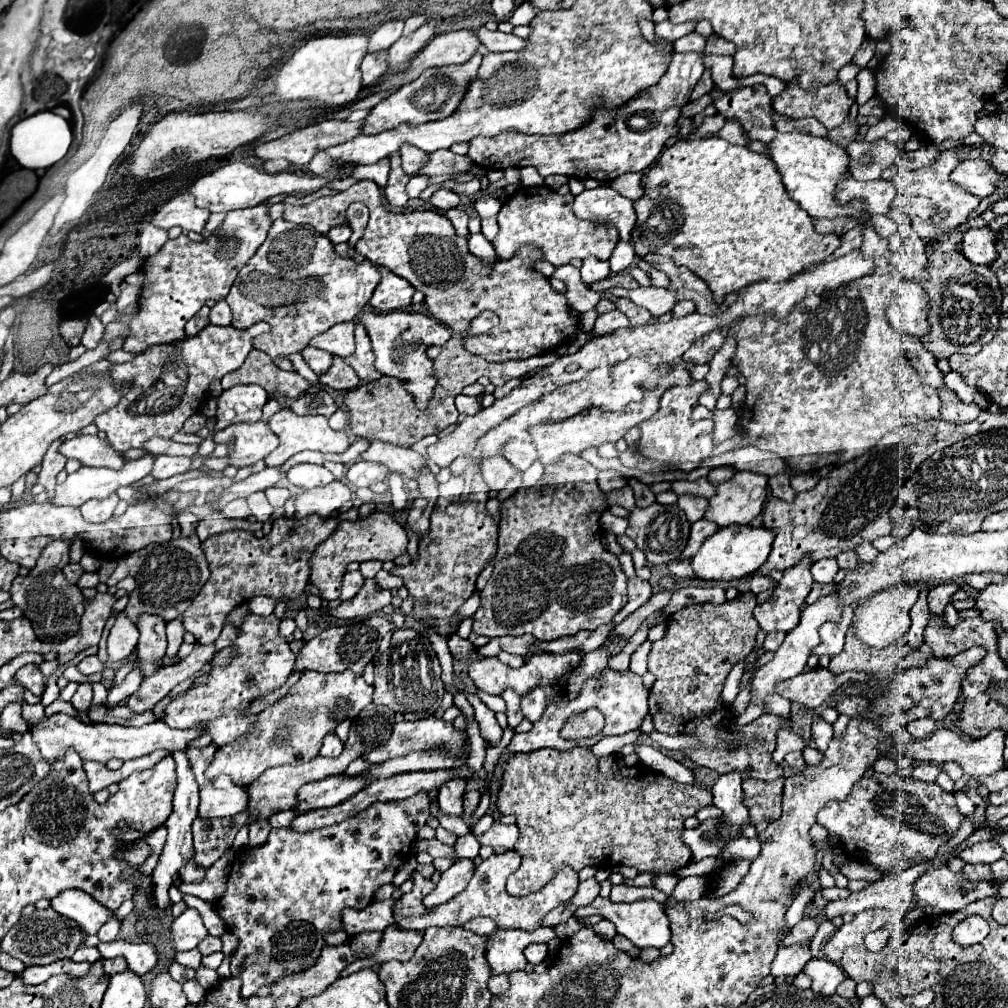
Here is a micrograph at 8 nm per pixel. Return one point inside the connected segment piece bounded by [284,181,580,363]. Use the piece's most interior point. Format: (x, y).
(423, 248)

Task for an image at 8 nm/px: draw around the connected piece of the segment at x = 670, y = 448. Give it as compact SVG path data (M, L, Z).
M693 378L692 383L688 383L688 387L680 387L680 385L666 387L668 391L660 395L658 413L652 419L648 419L646 423L640 425L642 437L640 437L640 443L638 443L638 451L644 457L656 459L656 461L666 463L666 465L680 465L684 461L702 461L702 459L710 457L710 453L714 449L714 443L712 443L714 423L710 419L690 423L690 413L698 405L698 395L704 389L706 389L706 383L696 381Z

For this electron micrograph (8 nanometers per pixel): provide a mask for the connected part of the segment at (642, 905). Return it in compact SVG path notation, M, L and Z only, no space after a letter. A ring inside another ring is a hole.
M598 897L594 901L594 907L588 905L588 907L580 907L576 911L576 917L584 919L586 915L602 915L604 919L608 919L610 923L614 923L616 927L616 933L628 937L636 947L644 949L644 947L664 947L668 941L670 941L670 921L664 913L664 905L662 903L656 903L654 899L642 899L642 901L634 901L634 903L612 903L610 899L604 899L604 897Z

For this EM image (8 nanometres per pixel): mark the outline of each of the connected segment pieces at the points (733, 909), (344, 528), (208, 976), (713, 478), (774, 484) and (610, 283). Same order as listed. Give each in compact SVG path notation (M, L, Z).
M730 905L730 907L726 907L726 909L722 909L720 913L716 913L716 915L706 915L706 919L714 919L714 917L724 917L724 915L730 915L730 917L734 917L734 919L738 919L740 923L746 923L746 921L750 921L752 919L752 915L750 913L746 913L742 907L738 907L738 905Z
M372 513L358 521L340 521L336 533L332 533L324 543L320 543L310 557L310 583L320 589L320 599L334 601L340 595L342 577L346 573L348 563L362 563L368 559L394 561L400 553L406 551L406 545L406 531L388 513Z
M198 967L198 969L196 969L196 981L198 981L204 989L210 989L210 987L216 983L216 979L220 979L220 977L218 977L218 973L216 973L214 969L208 969L208 967Z
M716 467L716 469L712 469L712 471L708 473L708 481L710 481L712 485L720 485L720 483L728 481L734 473L736 473L736 471L734 471L732 467Z
M788 471L770 477L768 487L770 487L772 495L778 499L784 499L788 503L792 503L792 499L796 499L796 491L790 487L790 473Z
M622 271L622 273L610 275L610 277L602 279L602 281L596 281L596 283L592 283L592 285L588 285L588 289L592 289L592 291L598 291L598 293L602 293L602 291L606 291L606 289L610 289L610 287L636 289L636 287L638 287L638 283L632 279L632 275L630 275L628 271Z

